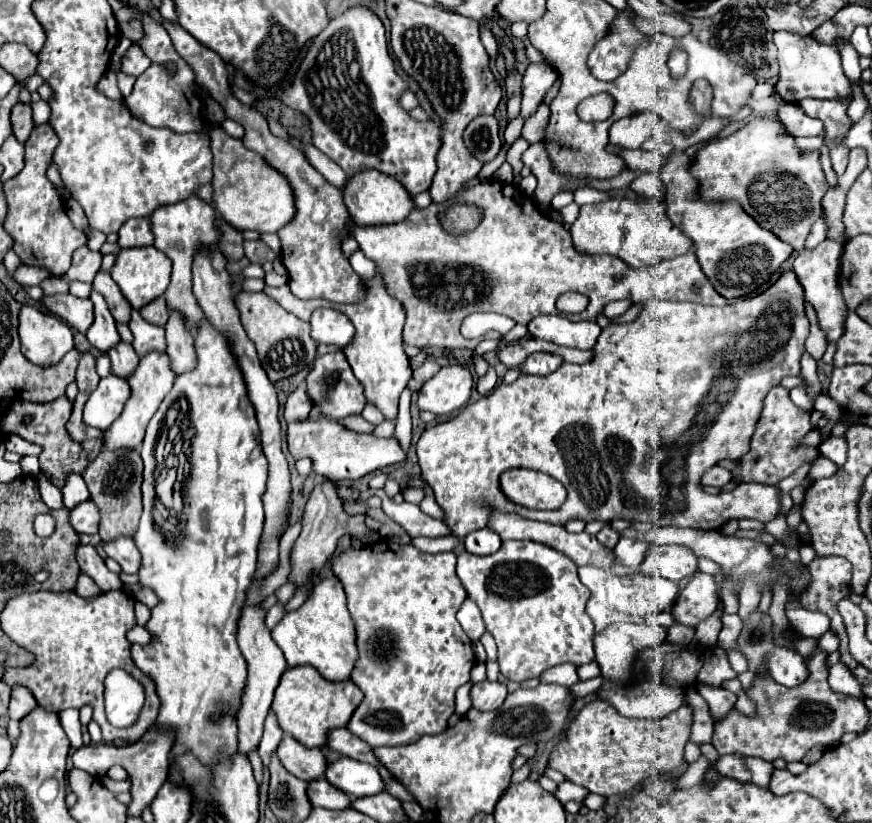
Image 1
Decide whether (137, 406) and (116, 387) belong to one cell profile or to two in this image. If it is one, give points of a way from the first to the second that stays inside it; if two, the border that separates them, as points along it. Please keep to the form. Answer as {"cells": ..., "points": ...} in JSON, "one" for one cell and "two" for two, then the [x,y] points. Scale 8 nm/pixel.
{"cells":"two","points":[[105,431],[122,415],[124,407],[131,397],[131,387],[129,386],[128,379]]}

